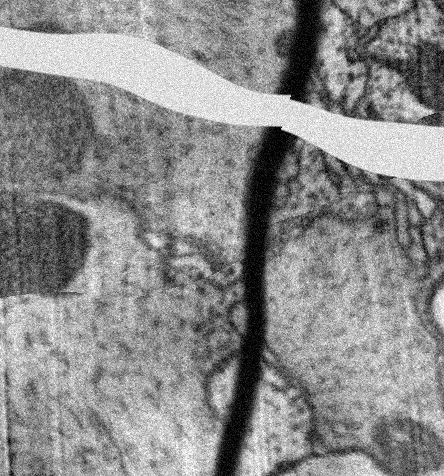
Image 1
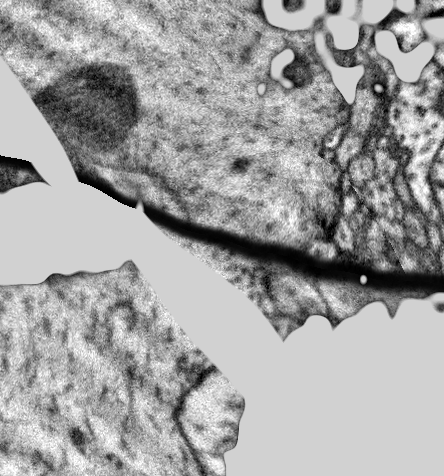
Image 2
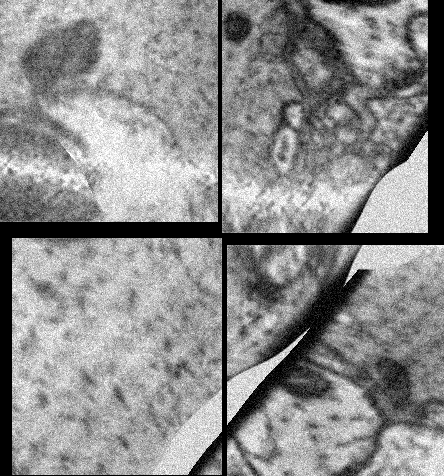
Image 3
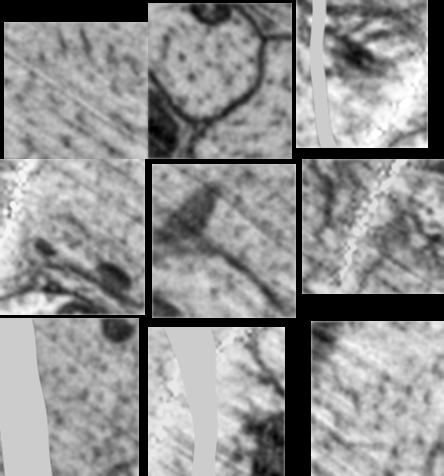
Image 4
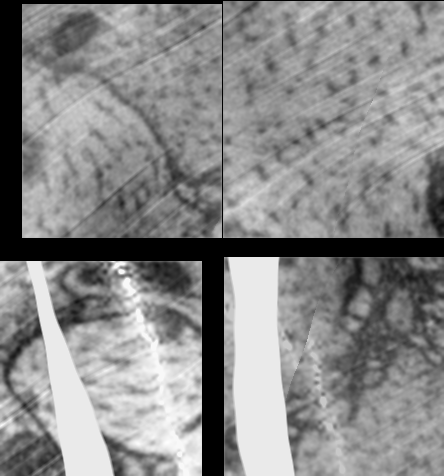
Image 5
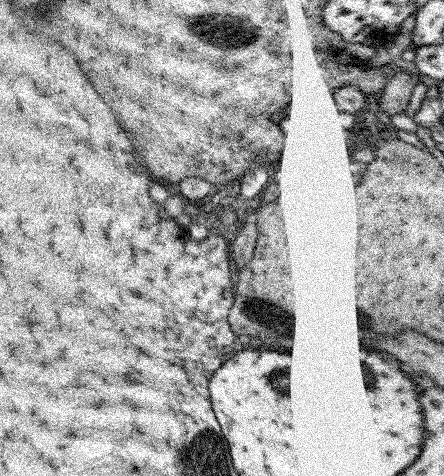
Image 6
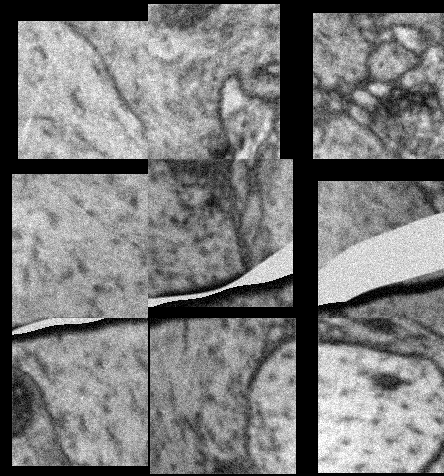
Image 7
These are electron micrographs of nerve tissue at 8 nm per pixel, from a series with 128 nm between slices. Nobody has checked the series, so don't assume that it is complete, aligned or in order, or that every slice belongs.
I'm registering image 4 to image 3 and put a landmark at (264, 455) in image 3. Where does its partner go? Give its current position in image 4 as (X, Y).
(169, 80)

